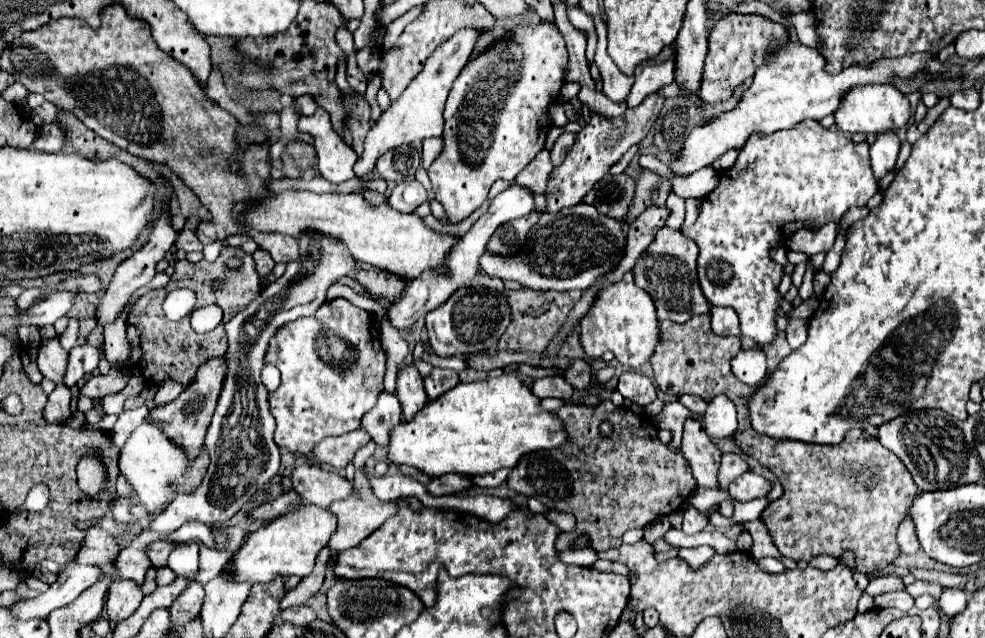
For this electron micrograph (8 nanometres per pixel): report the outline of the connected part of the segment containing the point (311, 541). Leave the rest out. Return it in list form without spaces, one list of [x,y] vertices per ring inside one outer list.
[[[305,504],[301,510],[293,510],[259,528],[247,538],[243,548],[233,556],[235,578],[239,582],[269,582],[277,576],[309,576],[315,568],[317,554],[329,544],[329,538],[337,530],[337,518],[315,504]]]

